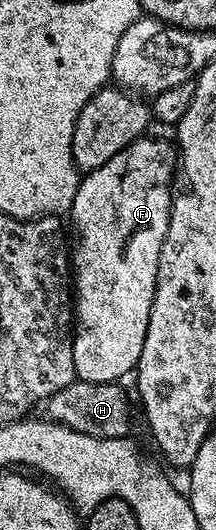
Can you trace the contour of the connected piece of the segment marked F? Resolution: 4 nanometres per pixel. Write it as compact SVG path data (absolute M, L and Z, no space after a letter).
M144 137L135 140L121 153L109 157L105 165L97 169L86 172L80 178L77 197L73 197L73 205L69 212L71 223L75 226L73 231L73 365L76 376L85 383L114 383L122 380L122 375L127 375L136 370L141 357L141 349L145 349L145 333L149 329L149 313L153 309L153 297L155 296L155 286L157 285L157 265L161 257L161 245L167 236L167 226L171 216L171 201L173 190L171 191L171 174L177 171L177 151L163 139L150 139Z

